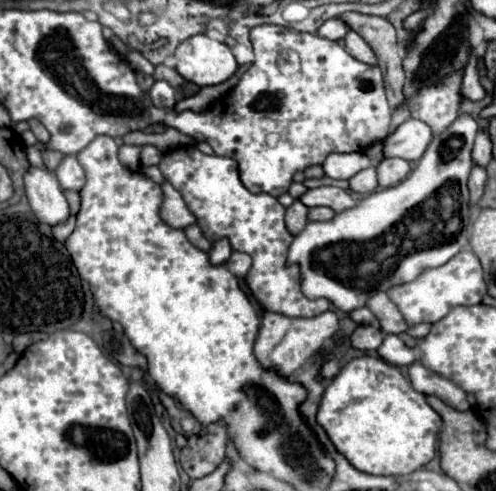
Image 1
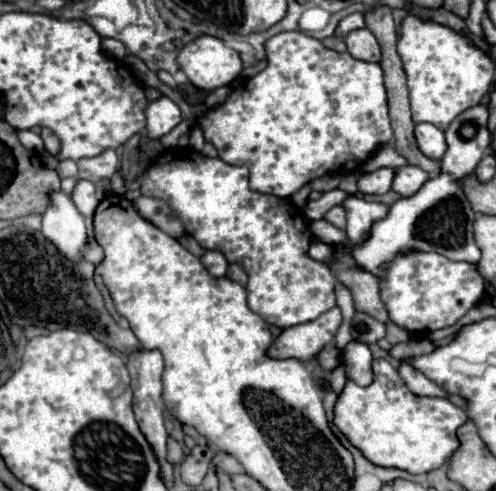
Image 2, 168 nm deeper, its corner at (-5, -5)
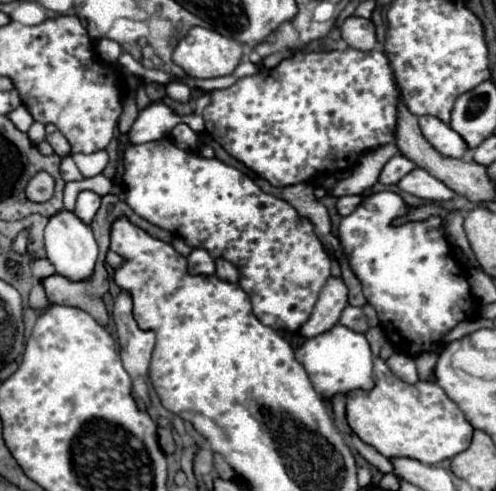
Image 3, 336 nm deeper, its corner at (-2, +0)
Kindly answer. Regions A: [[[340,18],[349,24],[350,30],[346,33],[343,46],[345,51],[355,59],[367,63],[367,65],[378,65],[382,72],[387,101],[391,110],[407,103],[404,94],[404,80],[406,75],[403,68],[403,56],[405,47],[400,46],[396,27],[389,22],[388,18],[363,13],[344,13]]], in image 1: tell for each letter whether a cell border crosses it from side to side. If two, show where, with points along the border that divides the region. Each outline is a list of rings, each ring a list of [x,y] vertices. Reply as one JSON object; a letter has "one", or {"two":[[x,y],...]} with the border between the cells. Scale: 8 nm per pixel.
{"A":{"two":[[350,30],[354,30],[367,43],[378,64]]}}

